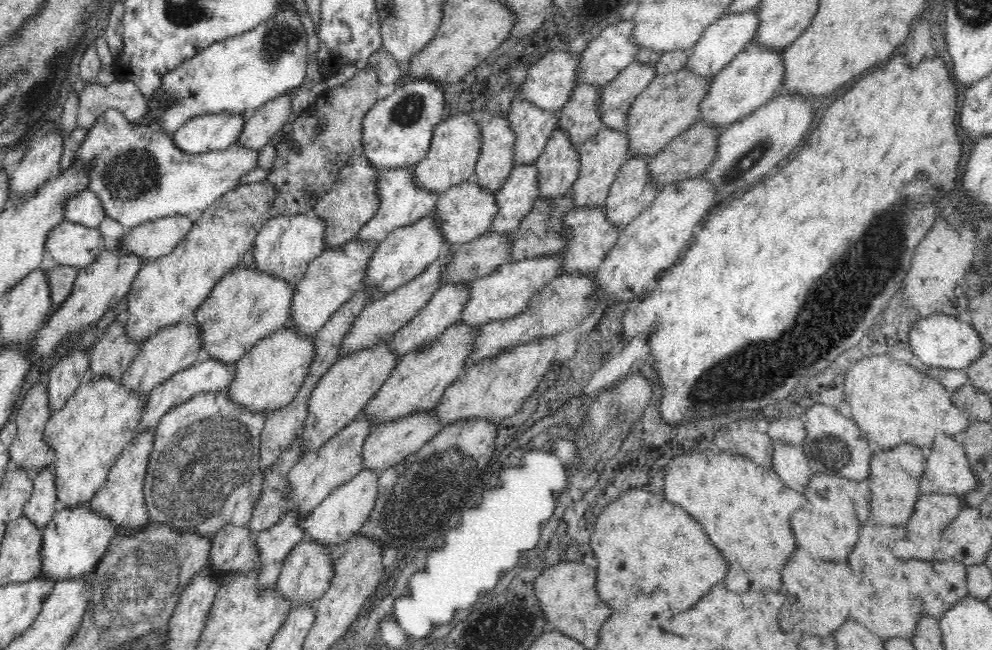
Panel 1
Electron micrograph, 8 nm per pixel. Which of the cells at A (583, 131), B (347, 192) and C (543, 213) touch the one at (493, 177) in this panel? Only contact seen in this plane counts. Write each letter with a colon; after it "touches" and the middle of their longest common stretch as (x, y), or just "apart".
A: apart
B: apart
C: apart

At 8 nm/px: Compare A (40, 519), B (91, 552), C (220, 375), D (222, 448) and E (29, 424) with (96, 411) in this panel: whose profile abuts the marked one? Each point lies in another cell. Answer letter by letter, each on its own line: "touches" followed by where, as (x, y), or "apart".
A: touches (55, 486)
B: touches (74, 506)
C: touches (142, 412)
D: apart
E: touches (46, 442)

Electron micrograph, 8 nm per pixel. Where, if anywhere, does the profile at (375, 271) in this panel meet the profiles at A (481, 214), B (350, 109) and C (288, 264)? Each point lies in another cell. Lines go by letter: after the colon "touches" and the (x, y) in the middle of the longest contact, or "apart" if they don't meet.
A: touches (439, 226)
B: apart
C: apart

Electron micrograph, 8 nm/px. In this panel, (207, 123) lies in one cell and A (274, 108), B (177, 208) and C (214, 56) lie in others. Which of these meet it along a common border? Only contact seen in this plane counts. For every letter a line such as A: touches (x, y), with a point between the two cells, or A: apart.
A: touches (240, 130)
B: touches (196, 153)
C: touches (221, 113)

